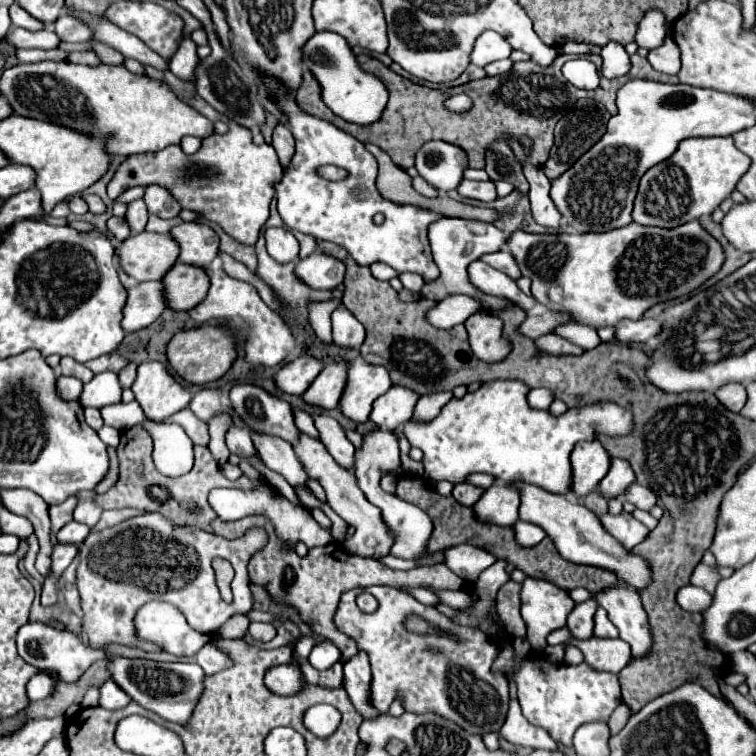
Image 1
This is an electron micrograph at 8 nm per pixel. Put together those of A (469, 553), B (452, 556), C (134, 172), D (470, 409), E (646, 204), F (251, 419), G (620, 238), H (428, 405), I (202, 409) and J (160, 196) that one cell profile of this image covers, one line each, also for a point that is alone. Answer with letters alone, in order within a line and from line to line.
A B
C
D
E
F
G
H
I
J

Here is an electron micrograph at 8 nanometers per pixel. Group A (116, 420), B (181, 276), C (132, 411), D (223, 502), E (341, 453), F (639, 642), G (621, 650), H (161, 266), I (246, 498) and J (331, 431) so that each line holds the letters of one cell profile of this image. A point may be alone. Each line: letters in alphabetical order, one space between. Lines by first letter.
A C
B
D I
E J
F
G
H

